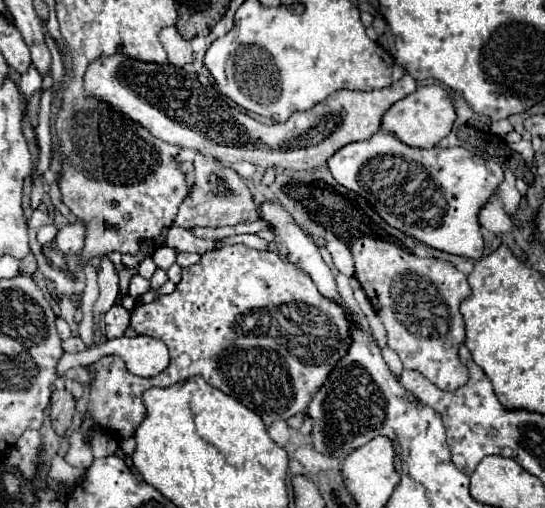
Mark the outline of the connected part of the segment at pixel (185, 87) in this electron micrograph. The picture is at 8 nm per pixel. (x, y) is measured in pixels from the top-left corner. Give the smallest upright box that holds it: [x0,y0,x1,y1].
[84,55,416,169]

